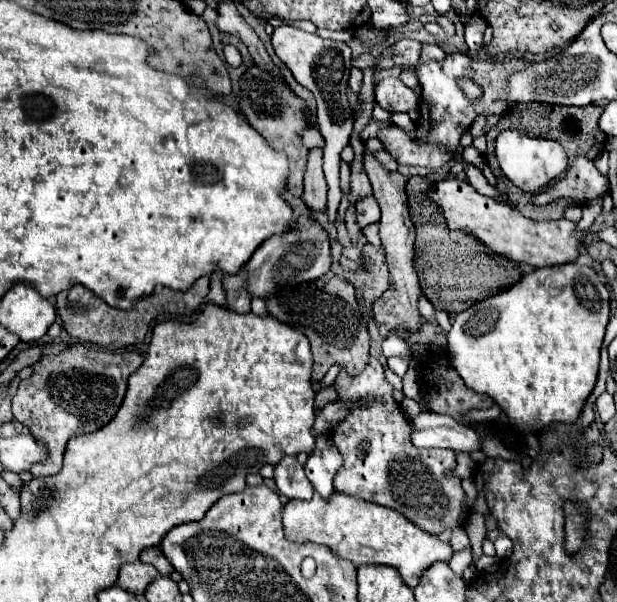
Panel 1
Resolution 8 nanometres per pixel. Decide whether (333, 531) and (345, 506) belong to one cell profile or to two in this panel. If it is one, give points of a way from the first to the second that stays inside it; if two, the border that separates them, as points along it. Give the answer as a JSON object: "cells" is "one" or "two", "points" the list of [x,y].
{"cells":"one","points":[[333,516]]}

